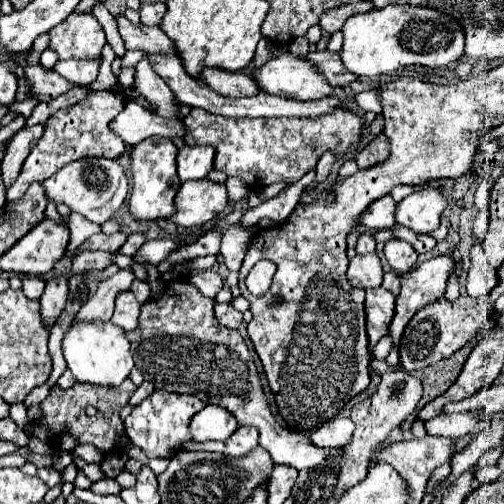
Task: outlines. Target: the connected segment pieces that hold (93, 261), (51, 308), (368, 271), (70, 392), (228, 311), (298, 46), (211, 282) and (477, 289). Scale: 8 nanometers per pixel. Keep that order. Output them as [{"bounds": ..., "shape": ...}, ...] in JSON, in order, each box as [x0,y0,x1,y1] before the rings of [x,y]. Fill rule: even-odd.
[{"bounds":[72,251,110,273],"shape":[[[80,251],[72,259],[74,273],[86,273],[90,269],[106,269],[110,265],[110,253],[104,251]]]},{"bounds":[40,275,68,325],"shape":[[[58,275],[58,277],[48,279],[44,295],[40,297],[44,323],[52,325],[56,321],[56,317],[62,313],[62,309],[66,305],[66,299],[68,299],[68,277]]]},{"bounds":[346,253,382,289],"shape":[[[376,253],[372,255],[356,255],[346,271],[346,277],[352,287],[368,289],[368,287],[378,287],[382,285],[382,265]]]},{"bounds":[32,379,136,455],"shape":[[[126,379],[120,387],[98,387],[98,385],[88,385],[88,383],[76,383],[70,389],[62,389],[54,385],[48,393],[48,397],[40,403],[40,417],[38,421],[32,423],[32,435],[40,441],[52,443],[60,435],[72,435],[78,439],[78,443],[92,443],[98,451],[104,455],[110,455],[110,451],[116,451],[118,443],[126,437],[124,431],[124,421],[120,417],[120,409],[128,405],[132,393],[136,391],[136,385]],[[86,407],[96,407],[96,415],[88,417]]]},{"bounds":[214,303,242,329],"shape":[[[216,303],[214,305],[214,315],[216,315],[220,325],[230,327],[230,329],[236,329],[242,323],[242,313],[236,311],[230,303]]]},{"bounds":[290,37,308,57],"shape":[[[298,37],[290,43],[290,53],[296,57],[304,57],[308,53],[308,39],[306,37]]]},{"bounds":[192,269,222,299],"shape":[[[212,269],[194,273],[192,275],[192,283],[200,289],[200,293],[204,297],[210,297],[210,299],[214,299],[216,293],[222,289],[222,277],[216,271],[212,271]]]},{"bounds":[466,245,496,297],"shape":[[[474,245],[470,249],[470,261],[472,265],[466,279],[466,291],[472,297],[484,297],[496,285],[496,269],[486,261],[480,245]]]}]

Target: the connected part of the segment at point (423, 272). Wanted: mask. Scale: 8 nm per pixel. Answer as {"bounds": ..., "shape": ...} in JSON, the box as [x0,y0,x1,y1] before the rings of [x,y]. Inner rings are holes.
{"bounds":[388,255,454,365],"shape":[[[440,255],[440,257],[432,257],[432,259],[426,259],[422,261],[420,265],[416,265],[412,271],[400,275],[400,283],[402,283],[402,289],[400,289],[400,295],[396,299],[396,313],[394,313],[394,319],[390,323],[390,329],[388,329],[388,335],[392,337],[392,349],[390,349],[390,355],[392,355],[392,365],[398,365],[400,361],[400,339],[402,339],[402,331],[404,327],[408,325],[408,321],[416,315],[418,309],[422,309],[428,301],[434,301],[434,299],[440,299],[444,297],[444,291],[446,291],[446,283],[448,283],[448,273],[454,269],[454,261],[448,257],[448,255]]]}

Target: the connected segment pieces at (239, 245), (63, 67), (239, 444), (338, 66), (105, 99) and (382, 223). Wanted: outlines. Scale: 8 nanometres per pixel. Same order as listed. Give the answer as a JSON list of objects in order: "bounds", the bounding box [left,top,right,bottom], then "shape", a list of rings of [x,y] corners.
[{"bounds":[222,225,252,271],"shape":[[[234,225],[228,231],[224,231],[222,257],[230,271],[240,269],[240,255],[244,255],[244,247],[248,245],[248,237],[252,237],[252,231],[244,229],[240,225]]]},{"bounds":[54,59,100,85],"shape":[[[96,59],[96,61],[64,61],[64,63],[56,63],[54,69],[72,83],[92,85],[98,75],[98,65],[100,65],[100,59]]]},{"bounds":[181,427,258,457],"shape":[[[238,427],[232,437],[226,441],[208,441],[208,443],[184,442],[181,451],[216,451],[226,457],[244,457],[258,447],[256,427]]]},{"bounds":[306,51,356,87],"shape":[[[310,51],[306,55],[306,61],[310,61],[316,67],[316,71],[320,71],[320,75],[332,87],[346,87],[348,83],[356,81],[356,75],[344,71],[344,65],[340,63],[340,55],[338,53],[330,53],[330,51]]]},{"bounds":[6,91,124,203],"shape":[[[94,91],[84,101],[76,103],[68,109],[56,111],[56,115],[52,115],[52,119],[46,121],[46,131],[40,137],[40,141],[36,143],[36,147],[30,151],[30,155],[26,157],[20,175],[8,187],[6,201],[12,203],[12,201],[22,199],[32,181],[44,181],[50,175],[54,175],[56,171],[60,171],[60,167],[64,167],[76,159],[82,159],[82,157],[116,159],[116,157],[120,157],[124,153],[124,141],[108,129],[108,123],[122,111],[122,107],[124,107],[124,103],[110,91]]]},{"bounds":[362,195,396,231],"shape":[[[390,195],[378,199],[376,203],[372,203],[372,205],[368,207],[368,211],[364,211],[362,223],[364,223],[370,231],[388,229],[388,227],[396,225],[396,201],[394,201]]]}]

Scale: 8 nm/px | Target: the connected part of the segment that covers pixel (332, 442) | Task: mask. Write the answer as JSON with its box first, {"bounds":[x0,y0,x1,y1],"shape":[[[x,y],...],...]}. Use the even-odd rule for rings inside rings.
{"bounds":[312,419,352,447],"shape":[[[332,419],[312,433],[312,441],[318,447],[344,447],[352,441],[352,419]]]}

